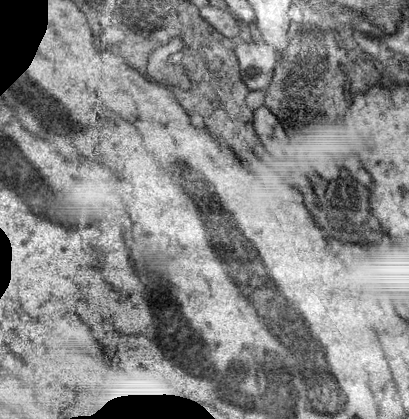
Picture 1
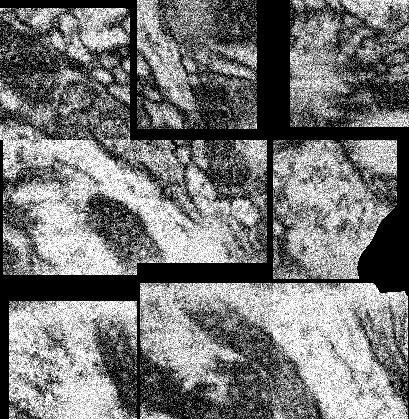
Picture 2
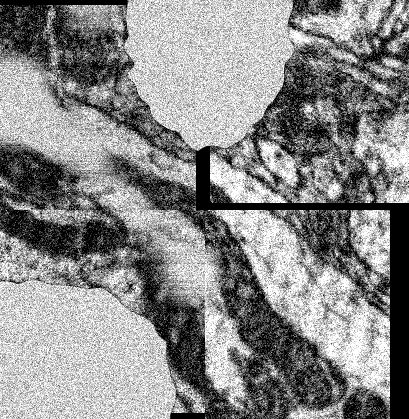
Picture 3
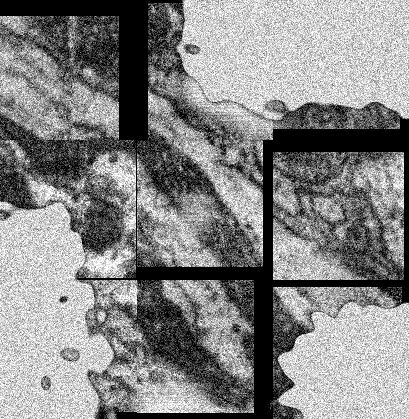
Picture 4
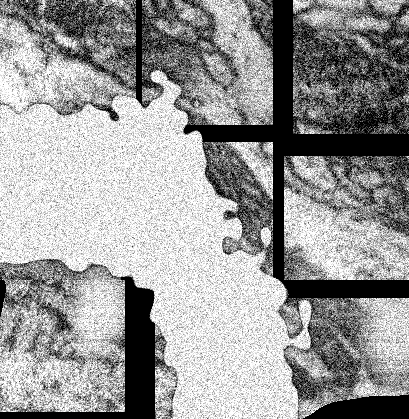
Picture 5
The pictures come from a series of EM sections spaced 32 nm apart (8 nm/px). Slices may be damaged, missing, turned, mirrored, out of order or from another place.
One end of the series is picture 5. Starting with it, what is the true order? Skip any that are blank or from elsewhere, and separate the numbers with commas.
5, 4, 3, 2, 1

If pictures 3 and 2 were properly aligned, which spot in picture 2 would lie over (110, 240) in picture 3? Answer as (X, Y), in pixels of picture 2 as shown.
(17, 263)

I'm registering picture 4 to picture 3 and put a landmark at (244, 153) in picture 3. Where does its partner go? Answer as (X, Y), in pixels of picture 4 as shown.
(239, 149)

